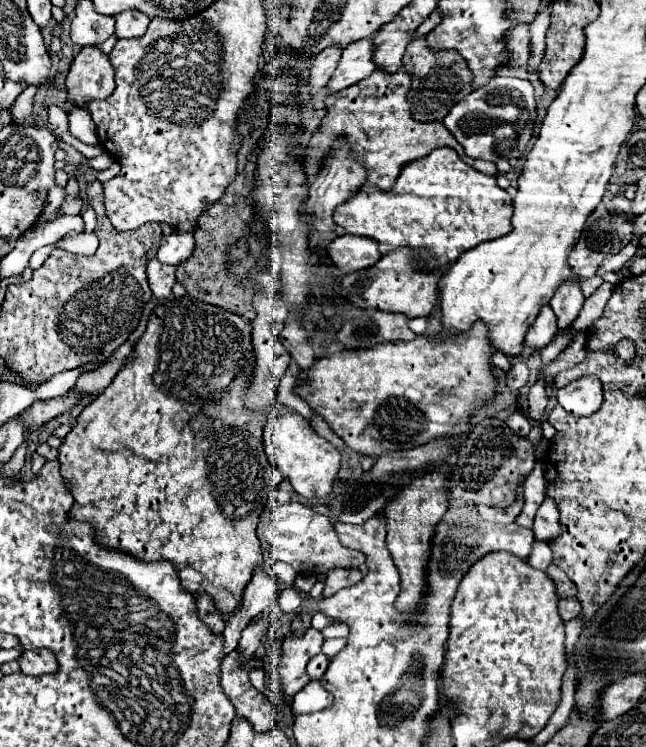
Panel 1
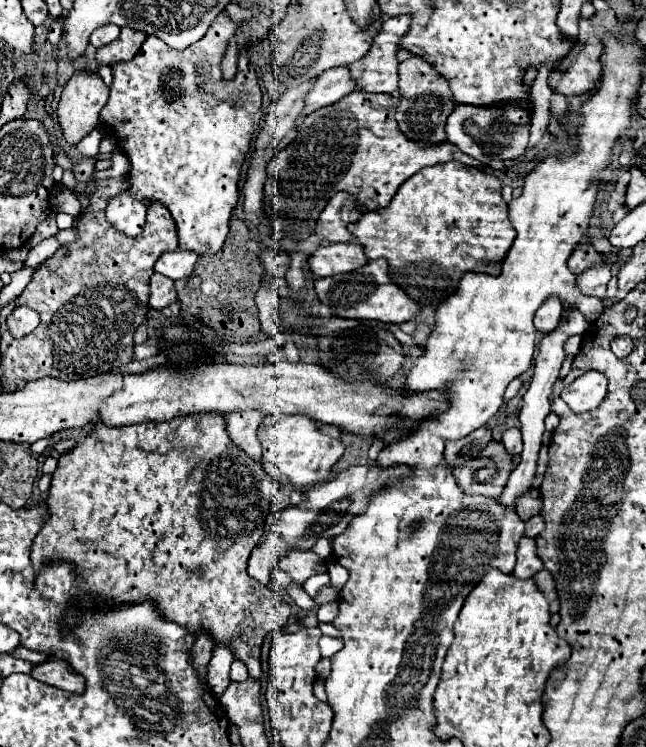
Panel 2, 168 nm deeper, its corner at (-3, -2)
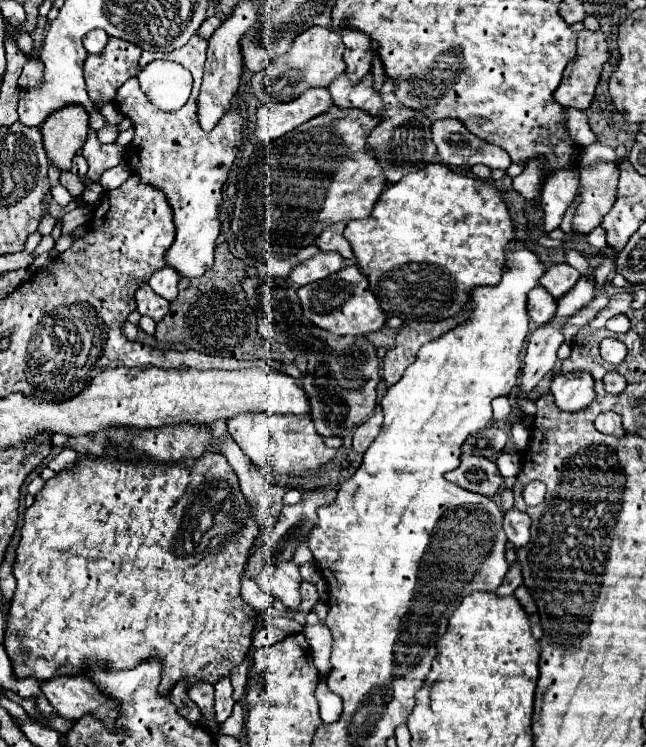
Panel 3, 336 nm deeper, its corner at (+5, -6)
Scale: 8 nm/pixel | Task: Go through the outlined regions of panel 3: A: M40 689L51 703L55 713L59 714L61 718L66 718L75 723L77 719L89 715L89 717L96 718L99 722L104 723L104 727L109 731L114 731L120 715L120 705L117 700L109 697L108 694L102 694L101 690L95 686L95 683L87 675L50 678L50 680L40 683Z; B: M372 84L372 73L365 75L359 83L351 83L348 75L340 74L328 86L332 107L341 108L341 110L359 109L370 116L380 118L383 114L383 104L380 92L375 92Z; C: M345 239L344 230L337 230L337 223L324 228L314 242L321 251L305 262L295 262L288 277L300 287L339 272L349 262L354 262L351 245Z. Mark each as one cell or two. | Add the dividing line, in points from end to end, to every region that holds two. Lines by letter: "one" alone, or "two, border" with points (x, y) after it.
A: one
B: one
C: two, border (321, 251), (336, 251), (347, 263)

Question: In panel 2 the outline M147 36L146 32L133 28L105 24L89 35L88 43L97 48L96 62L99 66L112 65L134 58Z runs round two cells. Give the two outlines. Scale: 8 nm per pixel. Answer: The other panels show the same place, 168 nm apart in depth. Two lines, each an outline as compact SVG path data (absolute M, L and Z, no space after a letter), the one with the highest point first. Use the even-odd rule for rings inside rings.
M105 24L105 26L99 26L95 29L91 35L89 35L88 43L95 48L99 49L105 44L110 44L113 40L119 36L121 28L113 24Z
M123 27L119 36L110 44L97 49L96 62L98 65L112 65L119 61L129 61L139 52L147 33L133 28Z

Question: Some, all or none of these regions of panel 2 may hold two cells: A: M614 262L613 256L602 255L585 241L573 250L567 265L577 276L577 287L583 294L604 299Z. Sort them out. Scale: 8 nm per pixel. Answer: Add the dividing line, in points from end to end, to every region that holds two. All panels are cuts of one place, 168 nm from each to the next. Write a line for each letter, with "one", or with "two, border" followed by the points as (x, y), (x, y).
A: two, border (605, 256), (599, 263), (589, 266), (577, 276)

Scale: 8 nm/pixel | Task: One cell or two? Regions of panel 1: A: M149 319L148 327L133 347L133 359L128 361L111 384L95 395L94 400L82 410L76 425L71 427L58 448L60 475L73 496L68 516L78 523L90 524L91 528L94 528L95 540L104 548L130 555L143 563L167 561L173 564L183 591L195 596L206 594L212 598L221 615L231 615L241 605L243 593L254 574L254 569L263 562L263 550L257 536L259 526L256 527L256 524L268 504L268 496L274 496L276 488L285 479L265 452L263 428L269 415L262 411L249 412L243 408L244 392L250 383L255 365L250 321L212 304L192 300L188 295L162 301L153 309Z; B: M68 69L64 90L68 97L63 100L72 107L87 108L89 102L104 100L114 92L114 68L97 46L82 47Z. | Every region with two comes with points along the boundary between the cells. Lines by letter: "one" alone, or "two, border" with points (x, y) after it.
A: one
B: one

